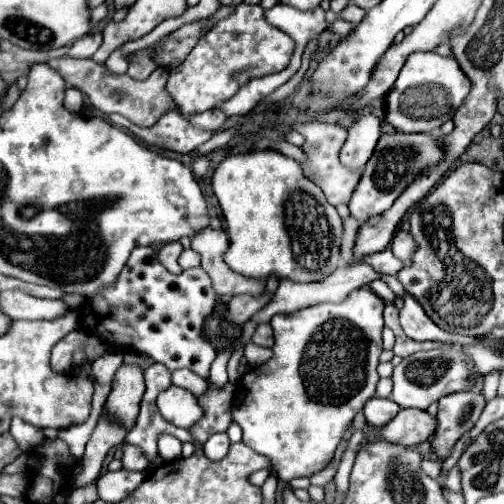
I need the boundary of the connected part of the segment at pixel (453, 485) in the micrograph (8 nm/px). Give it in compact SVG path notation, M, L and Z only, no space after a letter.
M458 465L448 473L448 477L442 481L446 489L450 489L452 493L462 493L462 487L460 487L460 473L458 473Z

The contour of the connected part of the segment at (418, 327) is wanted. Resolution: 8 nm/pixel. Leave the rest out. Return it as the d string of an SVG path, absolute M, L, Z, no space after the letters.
M404 293L402 299L404 307L400 309L400 325L406 337L414 341L446 341L446 343L458 339L458 335L450 335L448 331L434 325L432 319L424 313L422 305L410 293Z

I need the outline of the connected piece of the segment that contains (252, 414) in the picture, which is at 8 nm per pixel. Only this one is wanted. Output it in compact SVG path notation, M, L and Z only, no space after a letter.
M356 289L352 291L342 303L322 303L322 305L316 305L316 307L308 307L308 309L302 309L302 311L296 311L292 315L276 315L272 317L270 325L274 329L274 355L270 361L266 361L264 365L260 367L252 367L250 371L246 371L246 375L240 379L238 383L238 391L236 391L236 399L232 401L232 407L230 407L230 413L232 413L232 421L238 423L242 427L242 433L244 433L244 443L254 449L256 453L268 457L270 461L278 461L280 463L272 463L276 465L276 473L278 473L278 479L282 479L284 483L288 483L290 479L294 477L312 477L314 473L322 471L332 459L334 459L334 451L342 439L342 433L344 429L348 427L348 423L354 419L354 415L364 407L364 403L376 393L376 383L378 383L378 373L376 373L376 367L378 367L378 357L382 353L382 329L384 329L384 319L382 319L382 309L384 309L384 301L370 289Z

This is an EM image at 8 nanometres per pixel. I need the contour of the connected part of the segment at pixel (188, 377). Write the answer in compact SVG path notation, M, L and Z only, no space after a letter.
M176 369L176 371L172 373L172 383L174 383L176 387L184 387L184 389L196 393L196 397L198 397L200 393L204 393L204 389L208 389L206 379L202 379L200 375L192 373L190 369Z

